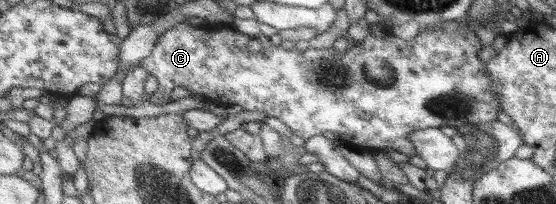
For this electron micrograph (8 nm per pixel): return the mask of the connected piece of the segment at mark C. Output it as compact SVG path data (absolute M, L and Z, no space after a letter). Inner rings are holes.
M184 22L175 28L170 28L156 44L155 50L147 57L140 66L147 67L159 80L158 90L150 97L150 100L157 105L169 104L173 102L173 92L177 88L185 88L196 94L201 94L205 98L213 98L215 104L219 106L229 106L239 104L243 110L257 110L265 112L267 117L279 118L281 122L285 123L290 128L293 135L301 137L306 140L315 135L323 135L325 132L332 132L338 134L341 144L349 146L353 149L362 150L362 148L374 148L376 152L383 151L384 148L391 148L403 154L412 157L415 156L414 147L410 142L410 134L415 130L423 130L425 128L443 128L452 127L456 130L466 125L479 125L496 122L500 107L500 100L496 95L496 90L492 87L492 78L486 73L485 62L477 57L482 44L480 43L477 35L469 29L469 27L462 22L440 23L436 28L431 30L421 30L420 33L411 41L404 41L396 37L393 33L387 39L376 37L369 34L363 42L357 42L355 46L348 48L345 52L340 52L332 48L324 48L319 50L317 48L309 47L305 51L299 51L296 48L292 50L285 50L279 46L275 37L266 36L263 33L257 36L250 37L244 33L240 33L237 29L230 27L221 30L205 30L202 26L193 26L189 22ZM249 40L257 40L261 43L262 50L259 52L249 51L247 43Z

